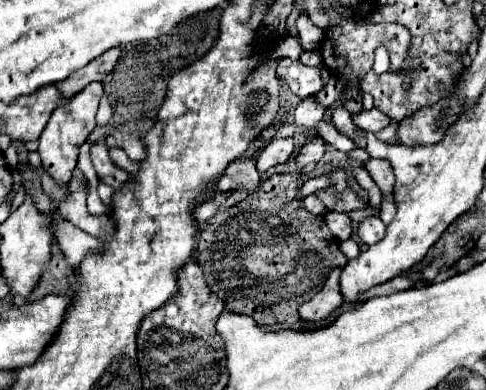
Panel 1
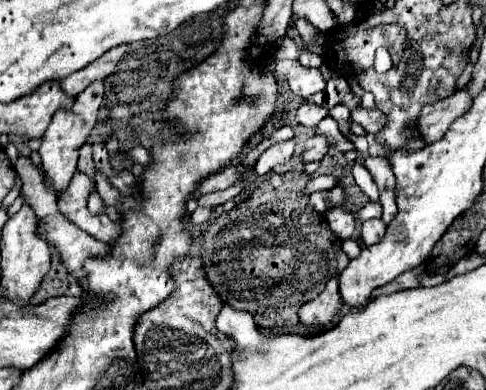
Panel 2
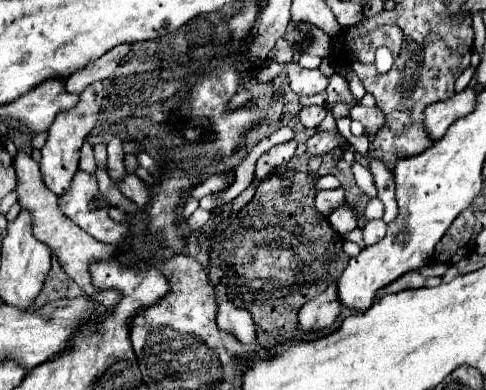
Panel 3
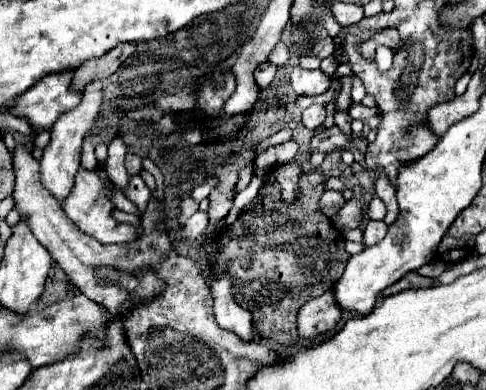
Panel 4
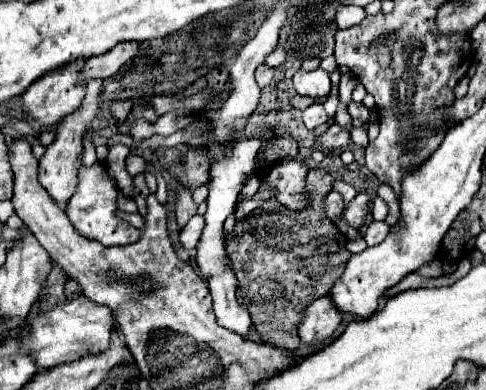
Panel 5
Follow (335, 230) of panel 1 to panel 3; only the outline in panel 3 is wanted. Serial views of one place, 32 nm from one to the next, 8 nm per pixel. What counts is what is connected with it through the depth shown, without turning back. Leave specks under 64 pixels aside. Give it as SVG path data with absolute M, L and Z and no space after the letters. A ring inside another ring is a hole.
M346 202L344 206L340 206L338 210L334 210L334 212L328 216L328 220L330 220L332 228L334 228L338 234L342 234L342 236L346 236L348 232L352 232L352 230L358 226L358 214L356 214L354 206L348 204L348 202Z

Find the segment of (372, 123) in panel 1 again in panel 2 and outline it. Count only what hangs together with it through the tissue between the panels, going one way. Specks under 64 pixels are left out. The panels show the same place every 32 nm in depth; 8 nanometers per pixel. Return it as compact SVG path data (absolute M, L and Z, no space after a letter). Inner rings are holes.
M354 108L350 118L352 118L352 122L362 124L368 134L376 134L386 124L386 116L378 108L370 108L370 110L366 110L366 108Z

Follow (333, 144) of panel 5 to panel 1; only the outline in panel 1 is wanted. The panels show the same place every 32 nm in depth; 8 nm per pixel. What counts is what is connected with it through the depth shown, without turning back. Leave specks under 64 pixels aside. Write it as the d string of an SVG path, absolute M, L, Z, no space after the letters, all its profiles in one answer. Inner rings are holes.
M314 136L314 138L310 138L310 140L306 142L306 146L300 150L300 156L296 158L296 166L302 168L302 166L306 166L306 164L310 164L310 162L318 162L318 160L324 156L324 152L326 152L326 142L324 142L324 138Z

